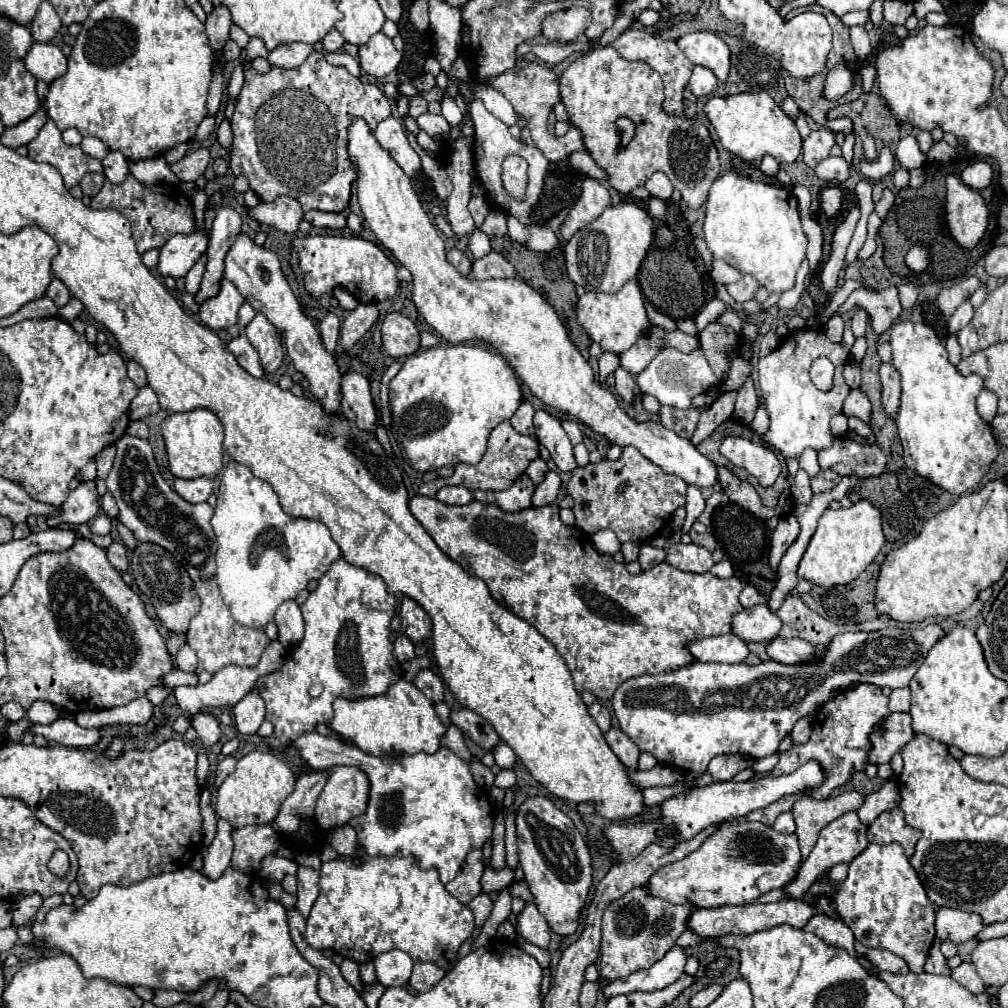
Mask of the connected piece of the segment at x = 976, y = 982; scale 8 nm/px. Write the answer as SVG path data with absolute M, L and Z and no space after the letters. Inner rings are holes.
M961 963L957 969L951 971L951 977L957 983L961 983L963 987L967 987L971 993L983 993L985 991L985 985L983 985L981 977L977 975L973 963Z

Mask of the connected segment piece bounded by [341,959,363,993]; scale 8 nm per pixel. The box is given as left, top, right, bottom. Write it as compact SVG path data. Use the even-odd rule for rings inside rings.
M345 959L345 961L341 963L341 973L343 973L345 981L347 981L349 985L353 985L353 987L361 993L363 985L361 985L361 977L359 977L359 967L357 967L357 963L351 961L351 959Z

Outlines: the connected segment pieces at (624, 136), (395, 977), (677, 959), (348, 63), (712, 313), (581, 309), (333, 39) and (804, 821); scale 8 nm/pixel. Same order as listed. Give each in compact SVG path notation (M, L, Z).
M619 117L617 121L615 121L615 125L617 125L617 131L619 131L619 135L621 135L621 149L623 147L627 147L629 145L629 141L635 137L635 125L633 125L633 121L631 119L627 119L627 117Z
M387 951L381 953L373 959L375 963L375 973L377 981L383 987L393 987L393 985L407 985L413 969L413 961L405 951Z
M675 945L655 965L641 969L641 971L635 971L629 977L607 983L603 987L603 995L605 995L605 999L609 999L609 997L615 997L615 995L627 995L627 993L633 993L633 991L663 989L665 985L671 985L673 981L677 981L677 977L685 969L685 961L687 961L685 949Z
M327 53L325 59L327 59L331 65L343 65L343 67L347 67L347 69L353 69L353 67L355 67L355 77L361 75L359 63L357 63L349 53Z
M713 299L713 301L709 301L707 305L705 305L705 309L697 315L697 329L701 331L701 329L705 329L709 323L713 323L713 321L717 321L723 313L727 311L727 307L725 307L725 303L721 301L721 299Z
M629 281L623 285L623 289L615 295L607 295L607 293L585 293L577 302L577 319L583 325L583 329L587 331L587 335L601 345L603 351L611 351L611 353L623 353L629 347L633 347L637 343L639 337L645 337L651 329L651 321L647 319L647 311L645 311L645 301L639 289L637 281Z
M331 29L325 37L323 37L323 47L325 51L339 51L345 45L345 39L341 37L341 33L337 29Z
M847 791L833 799L823 799L823 801L817 801L813 797L801 797L793 805L793 815L795 815L795 823L797 823L795 833L799 837L803 861L809 857L809 853L819 837L819 831L825 825L829 825L831 821L835 821L837 817L841 817L849 811L857 811L863 801L865 801L865 797L857 791Z

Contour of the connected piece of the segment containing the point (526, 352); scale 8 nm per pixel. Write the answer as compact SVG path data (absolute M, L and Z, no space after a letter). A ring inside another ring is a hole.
M355 117L349 125L349 157L357 171L357 201L365 223L375 237L405 265L413 275L415 305L425 321L449 343L483 341L497 349L513 371L527 383L531 393L545 405L569 413L605 435L621 447L633 445L665 473L679 475L687 485L713 487L717 483L717 467L701 455L689 439L665 429L657 421L637 423L621 411L615 395L595 381L591 365L571 343L555 309L521 279L487 279L471 281L447 263L443 239L429 219L427 211L413 189L411 179L391 159L375 139L363 117Z

